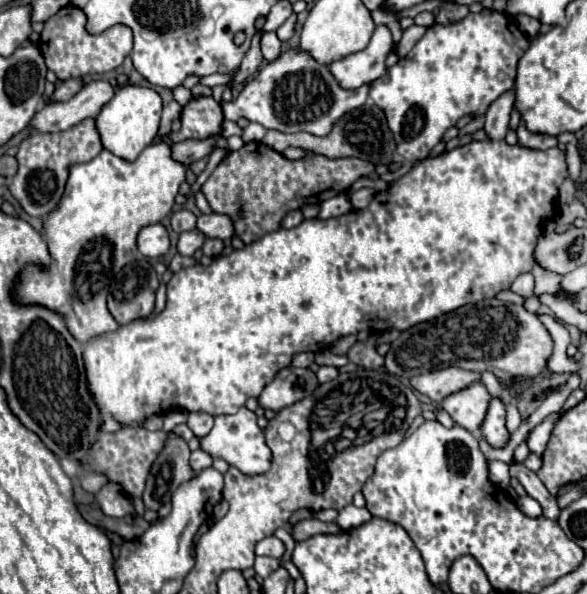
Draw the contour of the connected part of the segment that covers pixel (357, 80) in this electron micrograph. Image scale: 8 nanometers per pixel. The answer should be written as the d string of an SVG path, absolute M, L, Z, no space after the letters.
M379 25L369 45L363 51L331 63L329 69L333 77L339 81L339 87L347 91L359 89L363 85L371 85L377 79L387 81L385 59L393 51L393 47L395 47L395 41L389 27Z

